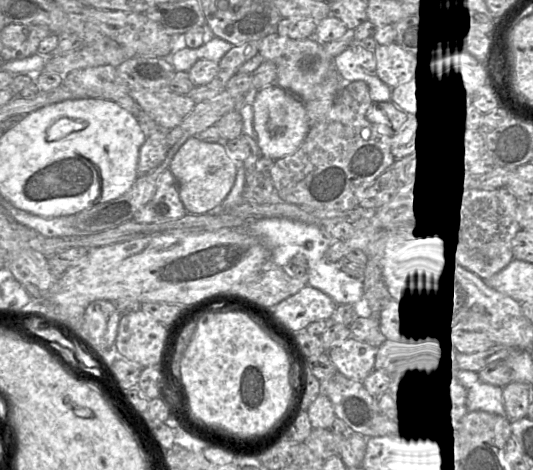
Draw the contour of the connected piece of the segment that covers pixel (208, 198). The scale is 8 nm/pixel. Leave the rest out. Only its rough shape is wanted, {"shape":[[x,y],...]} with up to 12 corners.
{"shape":[[193,136],[169,169],[187,213],[223,212],[238,163]]}

